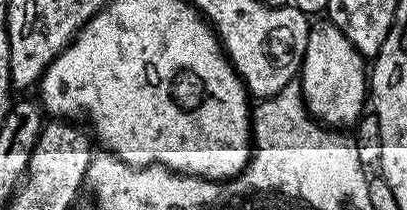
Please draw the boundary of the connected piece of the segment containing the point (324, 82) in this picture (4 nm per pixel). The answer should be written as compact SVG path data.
M321 17L310 26L307 37L307 49L301 62L299 72L299 82L301 85L301 96L305 98L305 106L309 109L309 114L318 123L330 129L349 129L361 118L367 107L367 59L360 55L343 37L343 33L328 17Z

